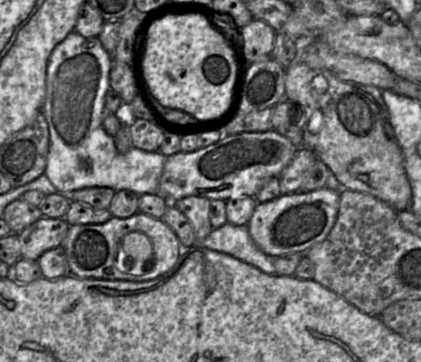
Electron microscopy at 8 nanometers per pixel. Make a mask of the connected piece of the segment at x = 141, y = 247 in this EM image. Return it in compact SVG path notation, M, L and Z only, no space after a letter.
M132 231L124 235L117 248L115 265L121 272L133 266L149 266L153 259L153 245L143 232Z

